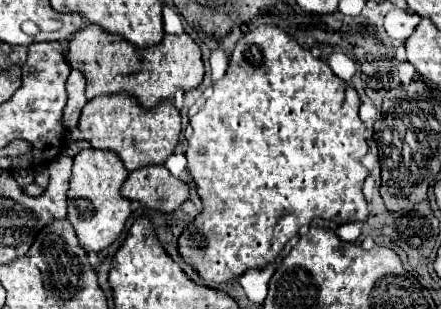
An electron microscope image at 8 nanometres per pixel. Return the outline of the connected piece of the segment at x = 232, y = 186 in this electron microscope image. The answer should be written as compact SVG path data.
M259 26L253 32L245 34L229 60L229 68L225 72L225 76L217 82L213 82L211 88L211 96L205 100L205 104L199 108L199 112L191 118L191 136L187 138L187 170L193 178L193 184L197 188L197 194L203 202L201 214L193 220L195 226L195 234L199 234L203 238L203 246L195 246L193 236L183 234L177 240L177 248L181 258L207 282L207 284L225 284L231 282L233 278L239 278L241 274L245 274L247 270L255 270L255 268L265 268L267 264L273 264L275 258L281 254L283 246L299 232L301 226L309 224L313 218L323 218L323 220L333 220L337 224L345 224L345 222L363 222L367 220L367 204L361 192L361 186L367 178L367 168L361 164L361 158L367 152L367 142L363 138L365 126L359 120L359 98L355 98L355 92L347 92L347 82L343 82L339 76L333 74L333 70L329 68L327 62L313 58L313 54L309 50L305 50L303 46L299 46L289 34L285 34L283 30L279 30L277 26Z

